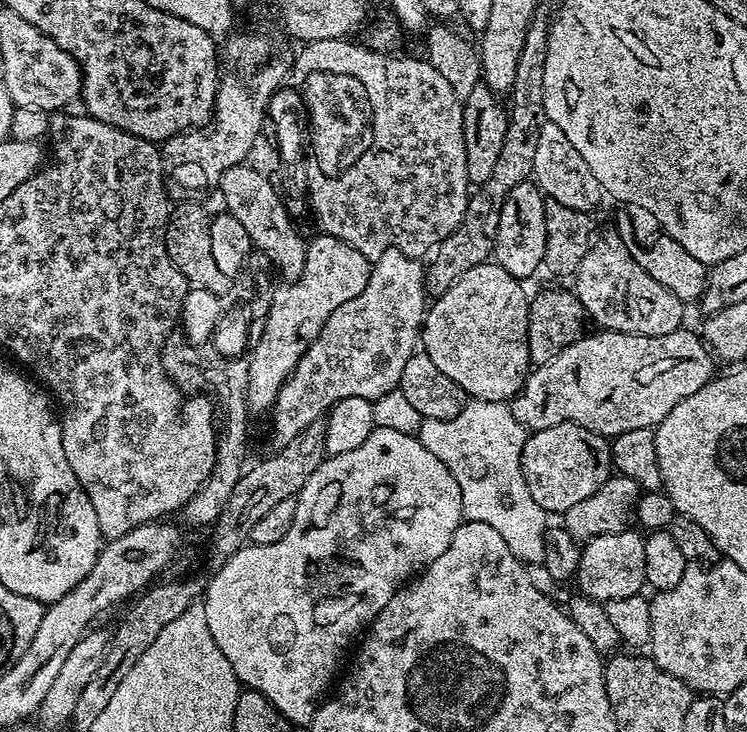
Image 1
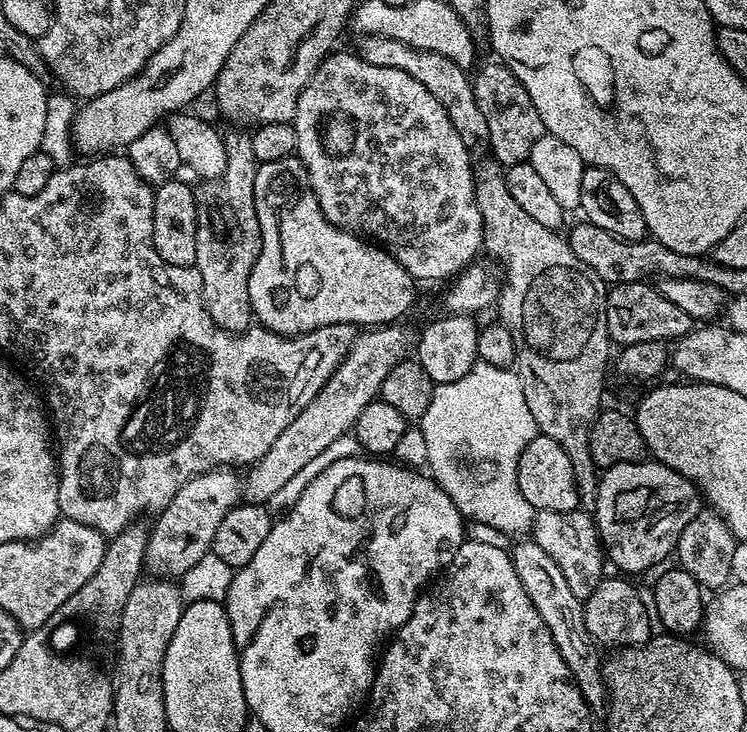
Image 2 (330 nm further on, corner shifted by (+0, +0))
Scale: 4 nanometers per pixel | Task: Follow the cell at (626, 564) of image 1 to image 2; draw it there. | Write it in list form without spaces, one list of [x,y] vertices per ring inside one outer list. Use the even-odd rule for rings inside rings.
[[[648,463],[616,464],[603,469],[594,495],[594,519],[602,547],[607,559],[624,572],[647,573],[655,563],[673,555],[686,522],[702,508],[701,493],[692,481],[665,464]]]

